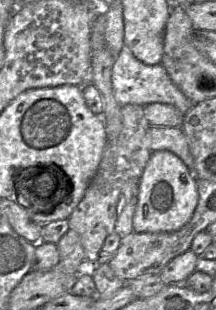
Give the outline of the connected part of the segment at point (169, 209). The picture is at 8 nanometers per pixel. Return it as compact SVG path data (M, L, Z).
M170 151L151 152L139 181L138 202L133 216L133 230L137 233L177 231L191 219L197 203L197 178L189 172L184 162Z

